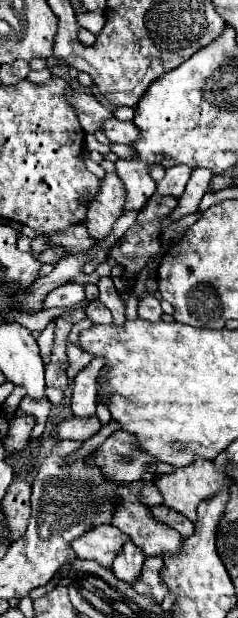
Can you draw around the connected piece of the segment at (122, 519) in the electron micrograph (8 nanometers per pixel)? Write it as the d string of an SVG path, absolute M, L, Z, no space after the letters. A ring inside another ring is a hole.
M143 480L131 484L131 488L119 488L119 498L121 498L121 506L119 506L119 512L115 512L115 520L111 522L113 526L117 526L121 532L125 532L131 542L135 546L139 546L143 550L145 556L159 556L159 558L165 558L165 556L177 556L181 552L181 546L183 546L183 536L169 528L167 524L159 522L153 514L151 514L151 508L145 506L141 500L139 500L139 492L143 488Z

